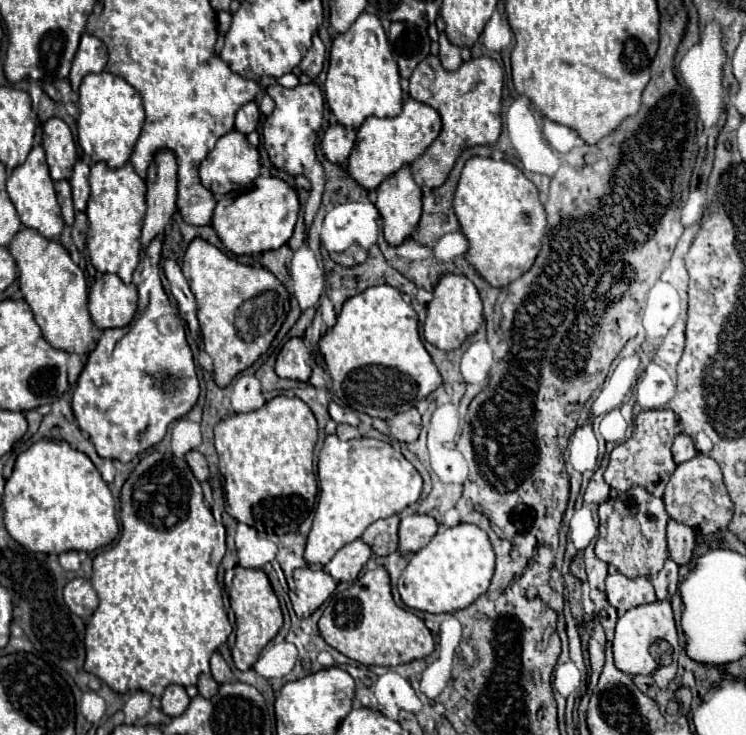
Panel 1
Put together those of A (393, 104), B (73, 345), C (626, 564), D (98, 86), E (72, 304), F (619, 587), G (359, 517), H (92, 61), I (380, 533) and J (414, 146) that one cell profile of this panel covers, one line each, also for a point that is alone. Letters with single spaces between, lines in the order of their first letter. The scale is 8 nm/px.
A
B E
C
D
F
G
H
I
J

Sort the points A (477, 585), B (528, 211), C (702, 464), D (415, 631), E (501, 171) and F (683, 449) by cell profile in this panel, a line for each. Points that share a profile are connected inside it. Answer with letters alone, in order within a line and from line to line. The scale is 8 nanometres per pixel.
A
B E
C
D
F

